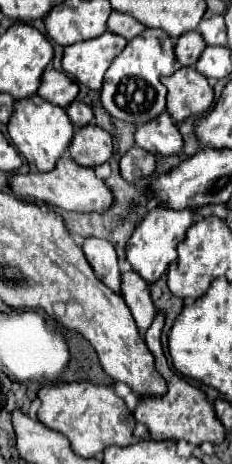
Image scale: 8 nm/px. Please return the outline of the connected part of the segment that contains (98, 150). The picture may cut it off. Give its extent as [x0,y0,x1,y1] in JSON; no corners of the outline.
[69,124,113,168]

